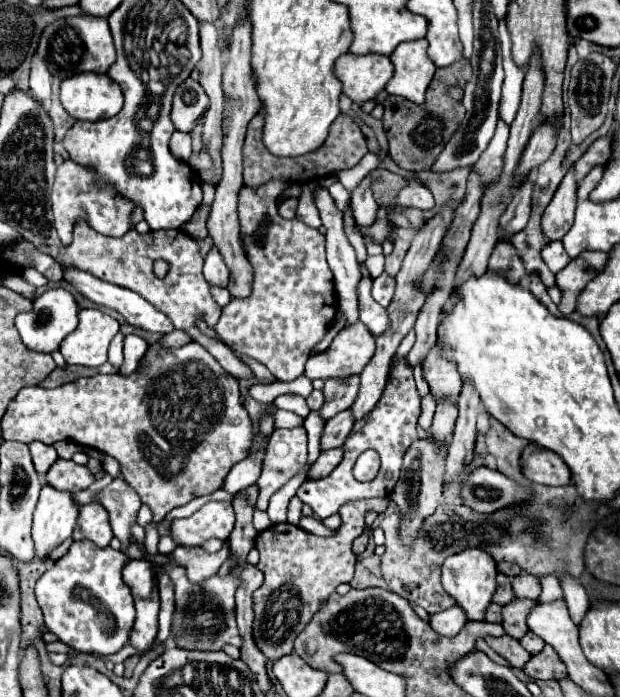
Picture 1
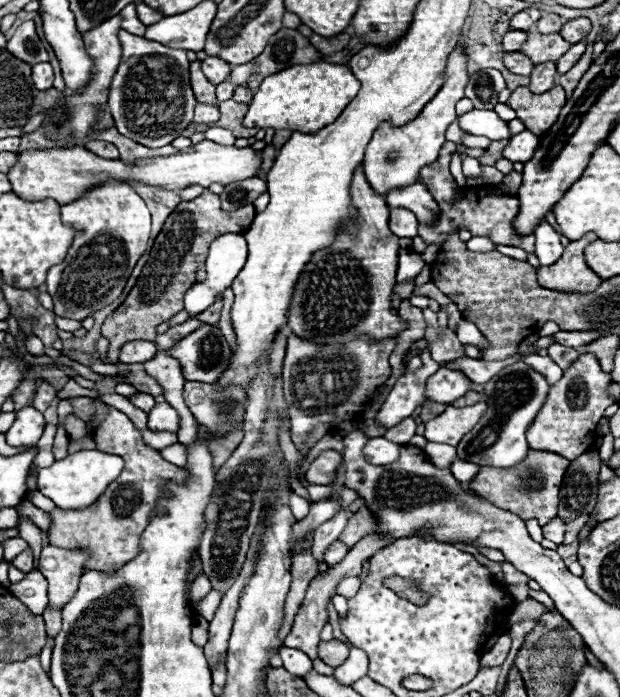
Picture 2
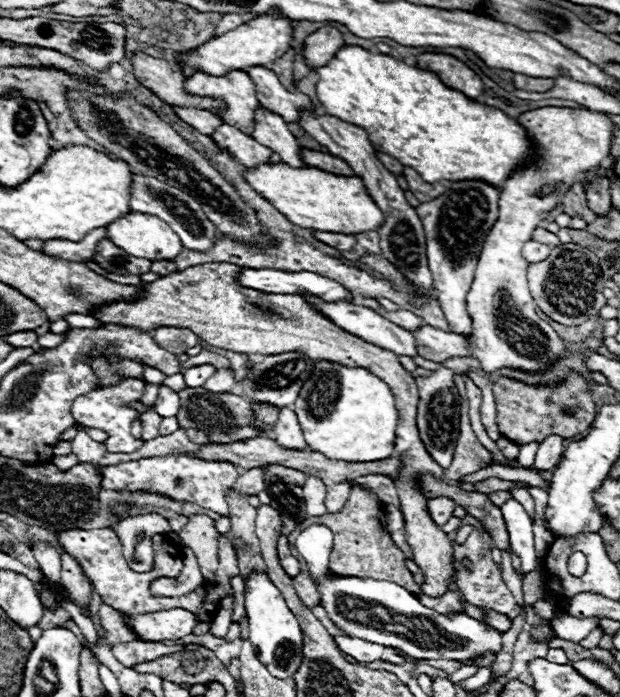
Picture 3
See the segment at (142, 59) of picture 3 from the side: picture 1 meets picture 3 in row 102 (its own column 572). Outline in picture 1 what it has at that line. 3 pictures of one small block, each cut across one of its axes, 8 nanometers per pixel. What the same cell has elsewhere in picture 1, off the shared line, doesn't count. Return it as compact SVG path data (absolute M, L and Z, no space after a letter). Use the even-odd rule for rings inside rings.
M570 170L564 176L560 188L556 190L552 202L548 204L542 216L542 234L548 242L564 238L564 234L572 228L574 210L576 210L576 180L574 170Z

